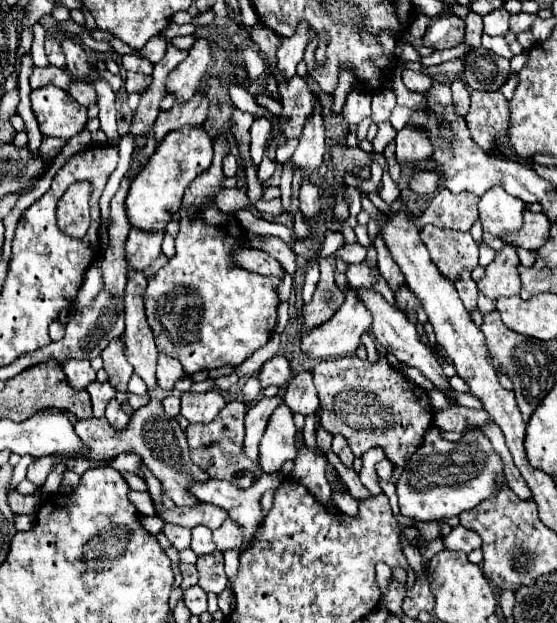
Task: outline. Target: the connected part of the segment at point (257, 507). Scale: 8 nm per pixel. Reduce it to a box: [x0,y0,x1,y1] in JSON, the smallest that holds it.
[189,472,285,554]

